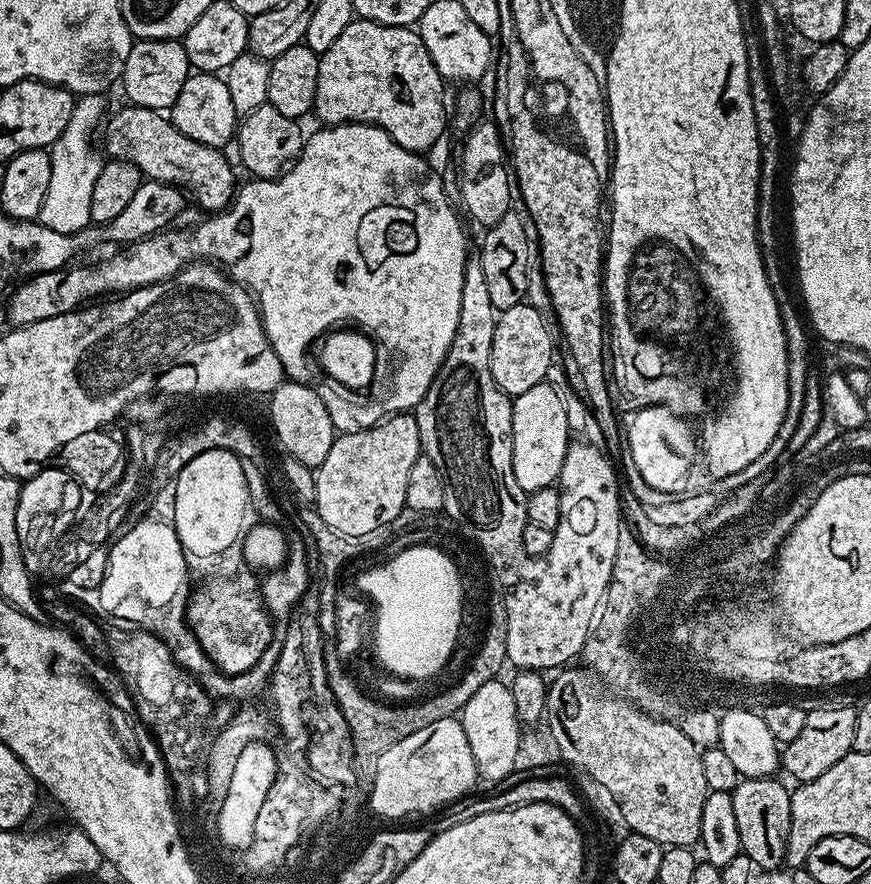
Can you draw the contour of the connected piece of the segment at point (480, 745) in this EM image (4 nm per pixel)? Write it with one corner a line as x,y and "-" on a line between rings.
497,678
486,682
474,693
474,698
466,702
459,713
460,725
466,730
466,738
470,742
470,750
474,750
476,771
488,780
504,780
515,773
515,758
518,755
522,725
518,718
518,710
514,710
514,694
503,679

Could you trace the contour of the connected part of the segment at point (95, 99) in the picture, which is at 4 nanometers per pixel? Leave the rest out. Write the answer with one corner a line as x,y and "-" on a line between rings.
103,93
79,97
70,122
50,149
52,157
50,187
46,192
46,198
43,199
38,220
56,233
70,234
88,227
91,223
90,202
93,198
94,184
104,162
90,149
89,135
96,126
98,128
101,125
109,111
105,99
107,97

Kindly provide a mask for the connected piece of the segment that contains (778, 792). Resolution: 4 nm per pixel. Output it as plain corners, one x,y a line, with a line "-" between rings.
753,776
741,779
732,793
734,802
734,818
738,821
738,838
740,839
740,851
745,856
752,859
753,865
760,868
776,868
784,864
784,855
788,845
788,835
790,834
790,802
792,792
784,784
779,784
779,779
763,776
754,778

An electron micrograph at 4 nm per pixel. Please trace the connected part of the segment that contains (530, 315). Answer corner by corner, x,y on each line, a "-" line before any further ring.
531,302
510,306
510,310
497,315
494,342
490,350
490,370
494,374
494,382
498,382
507,396
515,398
518,394
526,394
530,386
541,384
553,362
552,332
543,314

